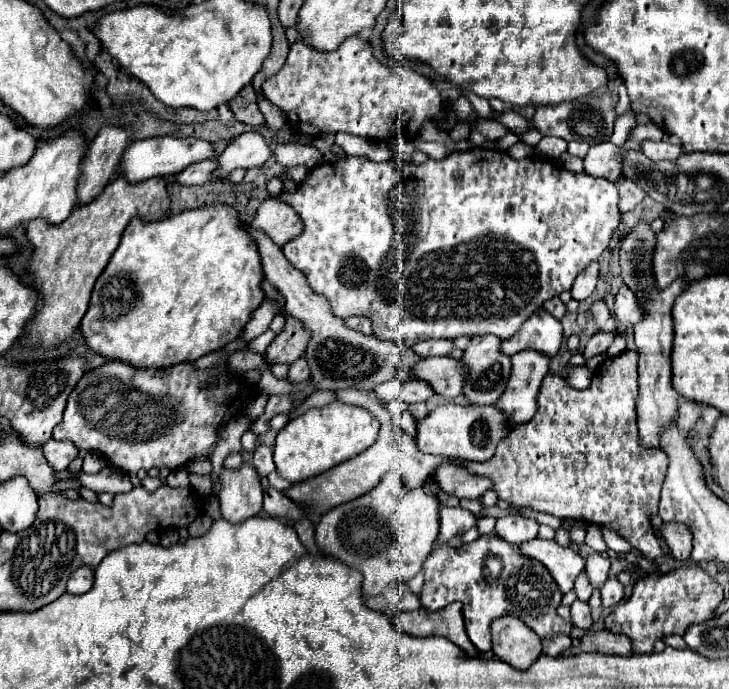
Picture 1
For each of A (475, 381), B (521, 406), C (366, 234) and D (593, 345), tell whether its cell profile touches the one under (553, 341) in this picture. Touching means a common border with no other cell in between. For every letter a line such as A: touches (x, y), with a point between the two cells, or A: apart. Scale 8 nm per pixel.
A: touches (502, 351)
B: touches (532, 350)
C: touches (522, 323)
D: apart

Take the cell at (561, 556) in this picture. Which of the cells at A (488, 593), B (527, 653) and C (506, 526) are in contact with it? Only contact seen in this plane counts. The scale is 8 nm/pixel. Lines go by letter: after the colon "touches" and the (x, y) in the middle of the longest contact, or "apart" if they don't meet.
A: touches (544, 566)
B: apart
C: touches (529, 540)

